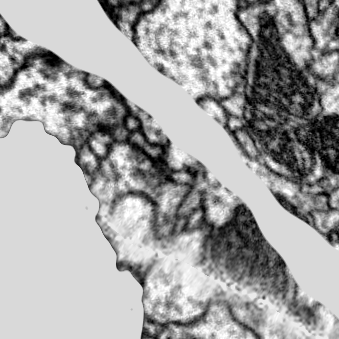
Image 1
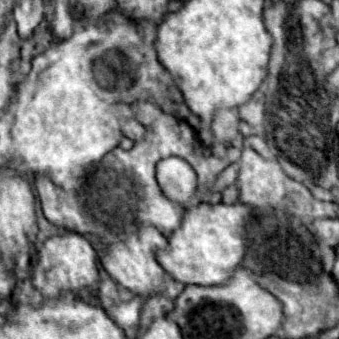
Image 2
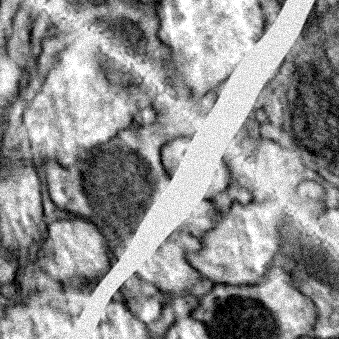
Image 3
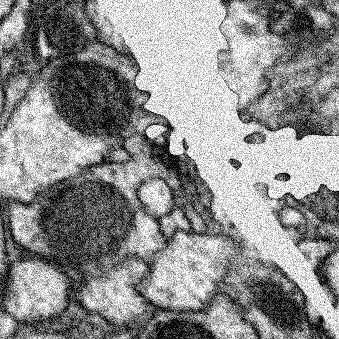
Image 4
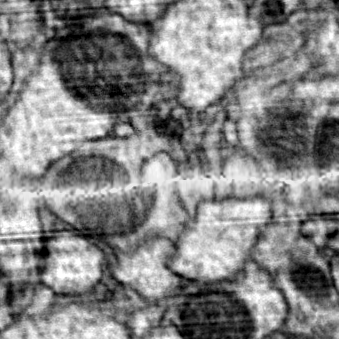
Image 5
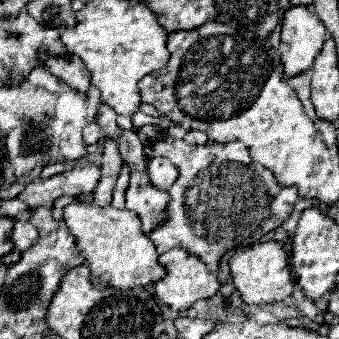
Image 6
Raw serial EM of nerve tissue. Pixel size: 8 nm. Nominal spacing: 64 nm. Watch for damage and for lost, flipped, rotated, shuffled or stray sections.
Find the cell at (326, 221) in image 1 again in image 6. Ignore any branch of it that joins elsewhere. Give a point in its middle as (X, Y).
(24, 234)

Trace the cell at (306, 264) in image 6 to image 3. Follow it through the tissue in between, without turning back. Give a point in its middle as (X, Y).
(12, 200)

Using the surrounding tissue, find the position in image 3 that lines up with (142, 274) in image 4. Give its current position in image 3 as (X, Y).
(196, 252)

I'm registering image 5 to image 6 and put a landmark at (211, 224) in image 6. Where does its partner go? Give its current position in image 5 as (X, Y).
(126, 217)

